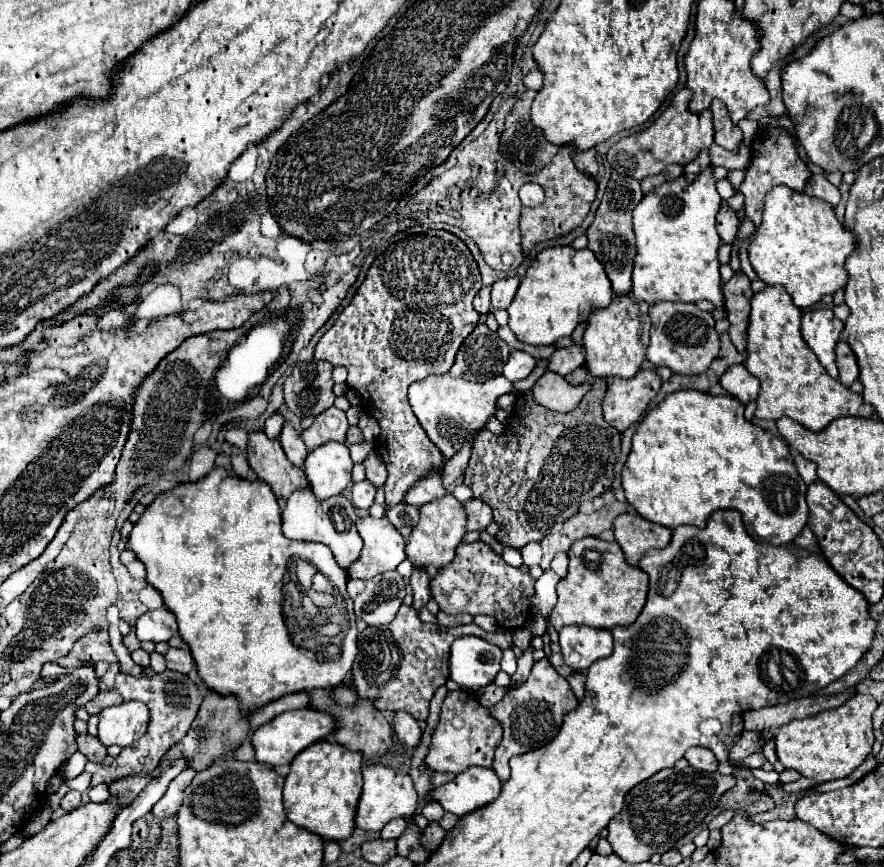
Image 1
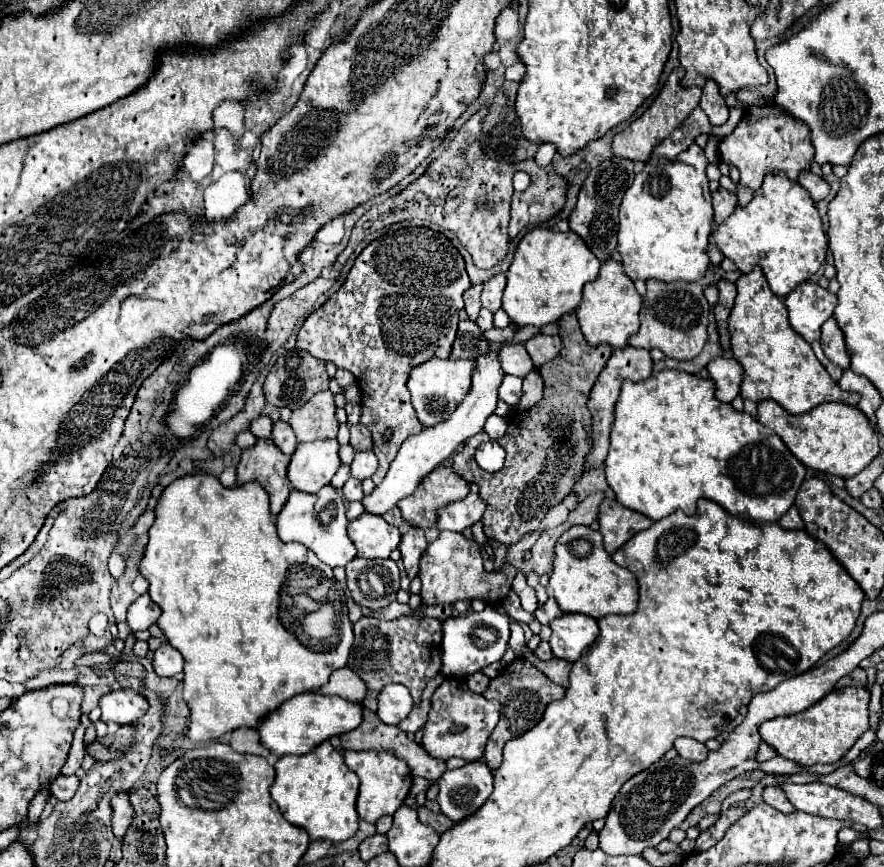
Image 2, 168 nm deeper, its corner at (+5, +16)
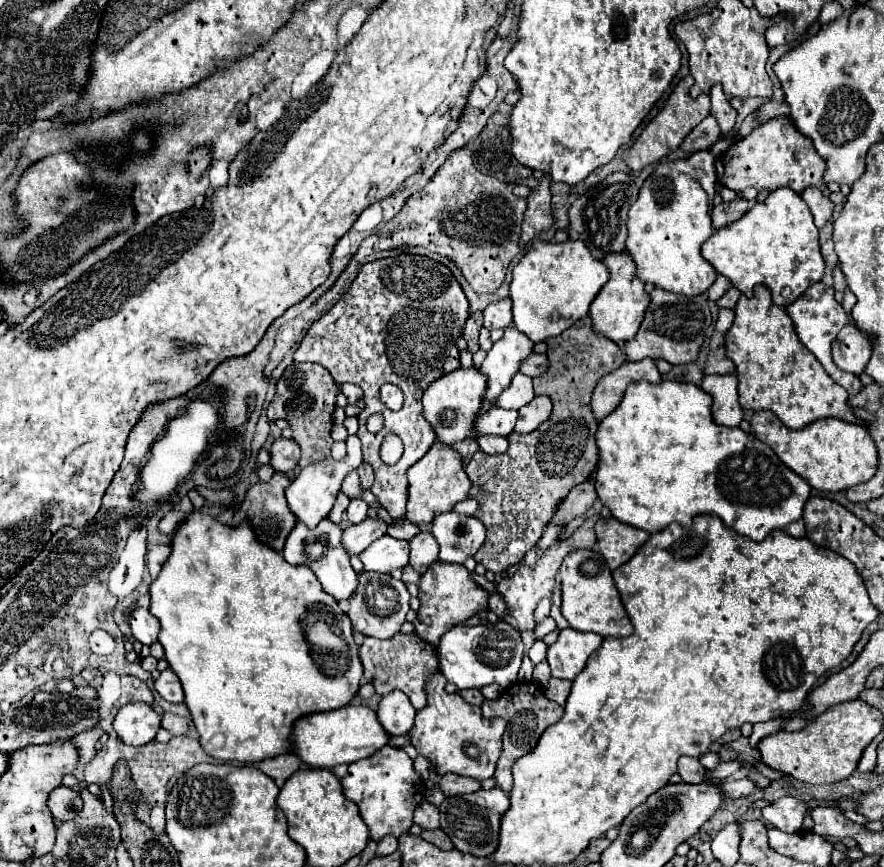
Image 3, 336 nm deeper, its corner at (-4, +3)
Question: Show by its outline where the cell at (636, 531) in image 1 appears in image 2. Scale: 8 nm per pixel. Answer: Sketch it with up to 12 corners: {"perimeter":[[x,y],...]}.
{"perimeter":[[606,498],[600,532],[614,554],[636,532],[654,522]]}

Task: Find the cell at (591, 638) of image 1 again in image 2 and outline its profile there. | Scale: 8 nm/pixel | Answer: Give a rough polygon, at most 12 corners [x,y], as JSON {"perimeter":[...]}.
{"perimeter":[[582,614],[550,622],[554,656],[576,662],[600,634]]}

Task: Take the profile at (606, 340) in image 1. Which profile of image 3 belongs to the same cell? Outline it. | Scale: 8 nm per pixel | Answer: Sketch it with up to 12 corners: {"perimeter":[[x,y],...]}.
{"perimeter":[[627,251],[603,263],[609,281],[591,303],[593,329],[635,337],[649,295]]}

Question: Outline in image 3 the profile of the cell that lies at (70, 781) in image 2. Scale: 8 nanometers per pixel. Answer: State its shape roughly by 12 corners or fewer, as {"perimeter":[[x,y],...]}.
{"perimeter":[[57,787],[47,807],[57,821],[73,819],[83,807],[77,791]]}

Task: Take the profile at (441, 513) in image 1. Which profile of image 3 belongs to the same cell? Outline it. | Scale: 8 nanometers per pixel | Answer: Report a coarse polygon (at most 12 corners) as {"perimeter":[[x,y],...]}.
{"perimeter":[[441,443],[407,469],[407,519],[429,525],[467,499],[461,455]]}

